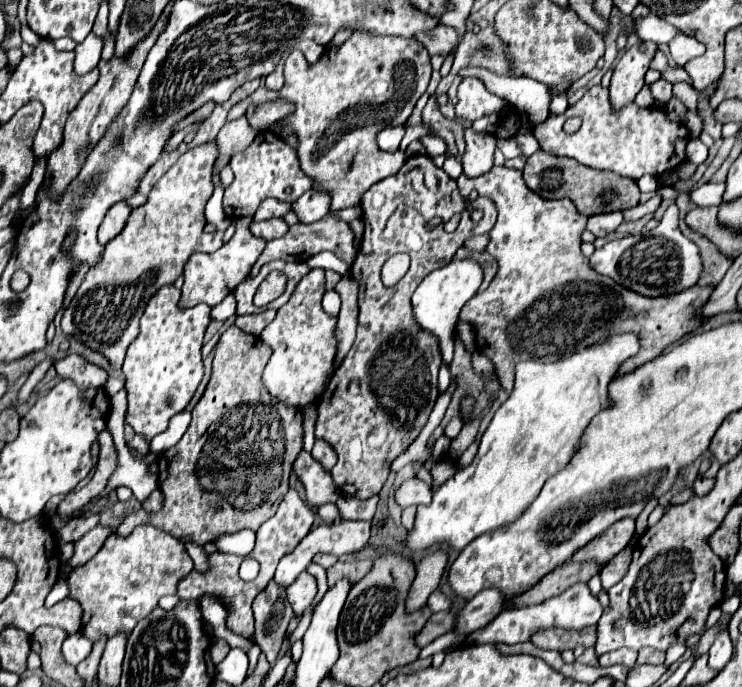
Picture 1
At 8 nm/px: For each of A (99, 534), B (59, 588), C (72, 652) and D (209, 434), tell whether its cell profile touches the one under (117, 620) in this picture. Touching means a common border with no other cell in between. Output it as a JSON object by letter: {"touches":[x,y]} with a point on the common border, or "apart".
{"A":{"touches":[95,554]},"B":{"touches":[68,586]},"C":{"touches":[86,636]},"D":{"touches":[151,525]}}

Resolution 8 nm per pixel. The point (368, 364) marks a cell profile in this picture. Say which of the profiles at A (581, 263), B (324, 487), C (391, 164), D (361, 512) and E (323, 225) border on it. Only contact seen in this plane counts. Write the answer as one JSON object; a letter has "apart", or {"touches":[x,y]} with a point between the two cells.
{"A":{"touches":[495,207]},"B":{"touches":[336,487]},"C":{"touches":[378,182]},"D":{"touches":[358,497]},"E":{"touches":[354,259]}}

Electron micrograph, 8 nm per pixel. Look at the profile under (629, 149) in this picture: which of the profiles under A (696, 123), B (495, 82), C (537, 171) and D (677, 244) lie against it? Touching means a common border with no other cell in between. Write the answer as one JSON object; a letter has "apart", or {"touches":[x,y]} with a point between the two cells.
{"A":{"touches":[687,129]},"B":{"touches":[540,123]},"C":{"touches":[588,165]},"D":"apart"}

